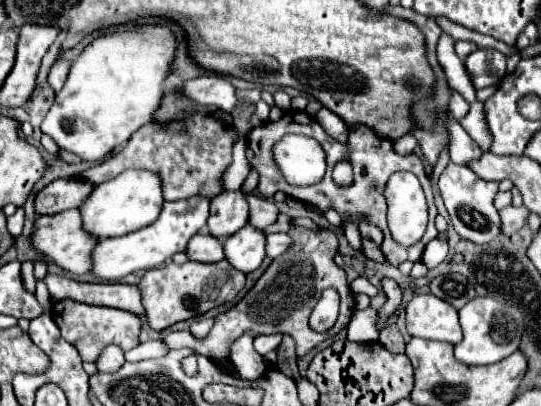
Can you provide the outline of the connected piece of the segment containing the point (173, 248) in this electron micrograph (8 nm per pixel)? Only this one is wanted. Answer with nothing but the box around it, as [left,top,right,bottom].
[92,196,210,280]

